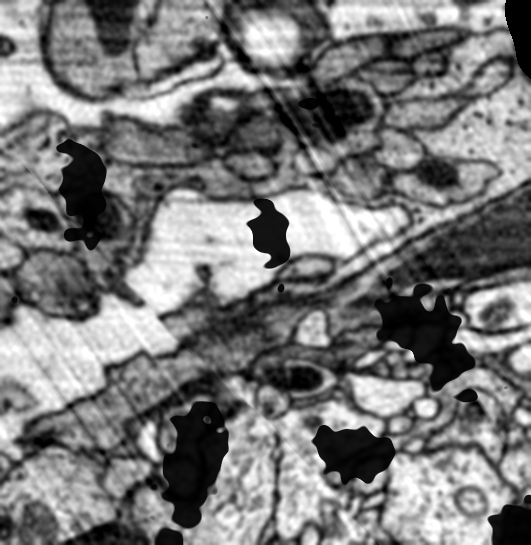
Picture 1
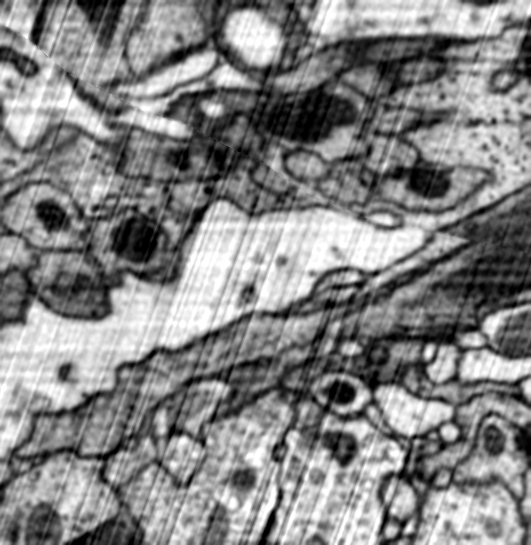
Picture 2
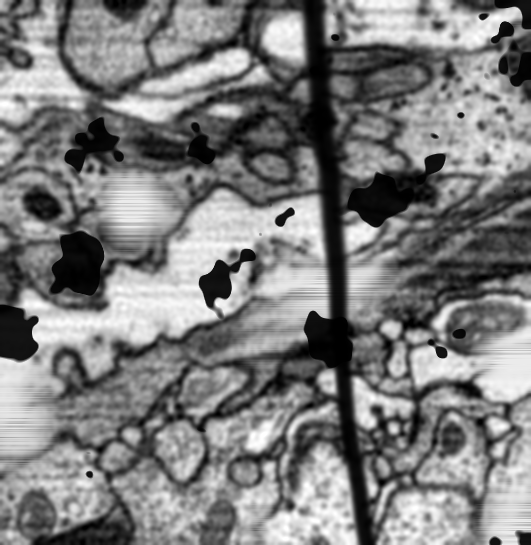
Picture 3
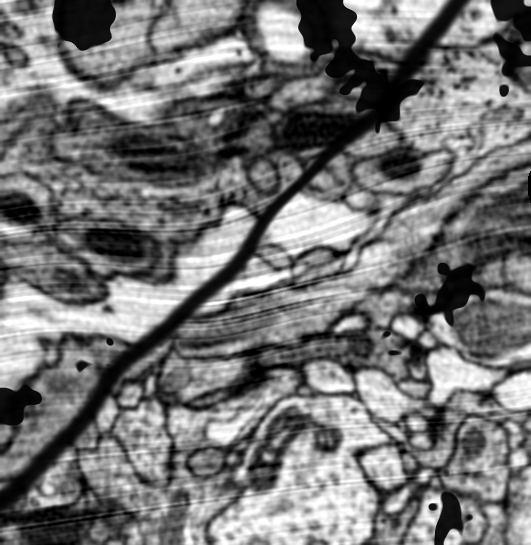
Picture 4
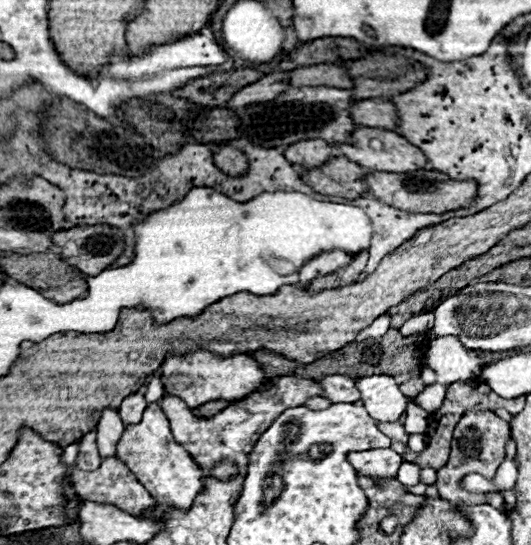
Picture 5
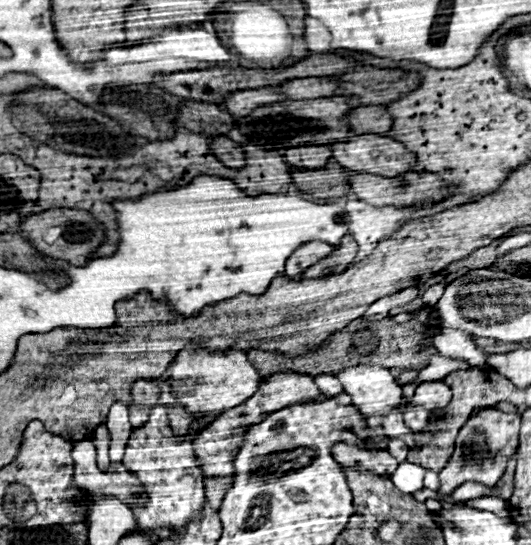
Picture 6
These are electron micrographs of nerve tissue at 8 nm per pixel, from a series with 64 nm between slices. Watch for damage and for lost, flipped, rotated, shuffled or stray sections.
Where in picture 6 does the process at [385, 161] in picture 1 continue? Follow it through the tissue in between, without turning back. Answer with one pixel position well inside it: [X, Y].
[372, 153]

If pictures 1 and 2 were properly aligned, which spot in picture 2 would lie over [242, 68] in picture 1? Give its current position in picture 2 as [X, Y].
[233, 71]

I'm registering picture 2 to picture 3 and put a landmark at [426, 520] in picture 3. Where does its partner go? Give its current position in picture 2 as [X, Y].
[464, 524]

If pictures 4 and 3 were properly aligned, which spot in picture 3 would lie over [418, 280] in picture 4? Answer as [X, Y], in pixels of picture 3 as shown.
[409, 288]

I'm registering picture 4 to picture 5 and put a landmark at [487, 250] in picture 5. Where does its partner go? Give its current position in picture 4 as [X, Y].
[456, 232]

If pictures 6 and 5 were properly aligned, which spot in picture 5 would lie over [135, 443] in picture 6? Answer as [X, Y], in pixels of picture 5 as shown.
[129, 439]

